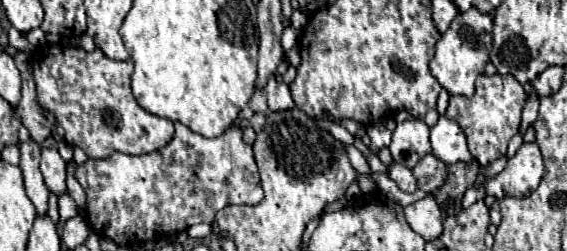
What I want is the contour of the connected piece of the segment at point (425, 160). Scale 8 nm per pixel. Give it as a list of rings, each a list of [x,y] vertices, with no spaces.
[[[427,154],[413,168],[413,176],[417,180],[419,190],[435,192],[439,186],[443,186],[445,178],[447,178],[447,166],[443,162],[439,162],[433,154]]]

